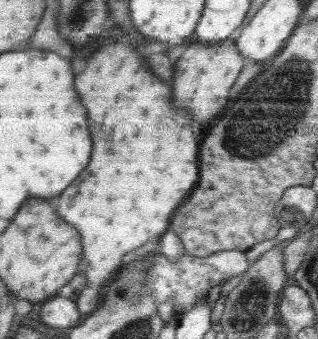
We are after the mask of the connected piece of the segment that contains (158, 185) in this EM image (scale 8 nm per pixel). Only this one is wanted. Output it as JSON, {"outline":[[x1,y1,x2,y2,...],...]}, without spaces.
{"outline":[[121,37,117,43,107,39,101,49,87,61,87,67,75,77,75,91,81,97,81,103,87,113,89,135,93,139,91,161,81,171,81,175,61,193,57,199,51,198,55,213,71,227,77,229,83,245,82,261,87,265,85,279,87,286,80,292,76,306,82,317,87,317,98,309,101,294,113,275,123,267,123,255,135,247,145,245,147,241,163,235,169,227,171,215,179,201,187,197,193,189,199,169,197,169,197,141,193,137,191,121,185,113,179,113,171,107,171,89,151,75,137,55,137,39]]}

